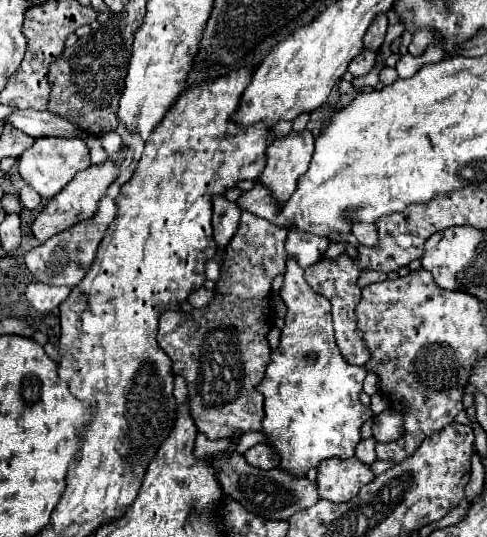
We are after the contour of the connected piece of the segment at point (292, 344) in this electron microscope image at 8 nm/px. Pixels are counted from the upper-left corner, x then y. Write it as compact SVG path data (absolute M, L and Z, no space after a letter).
M288 270L284 274L284 288L280 296L288 308L286 324L282 328L278 350L270 354L270 364L266 368L266 378L258 384L258 392L264 394L264 432L272 438L276 452L280 454L280 468L304 476L310 466L318 466L324 458L350 458L354 456L356 444L360 442L360 426L372 416L372 410L360 402L362 382L366 378L364 366L348 364L336 344L330 302L310 290L304 280L302 270Z

